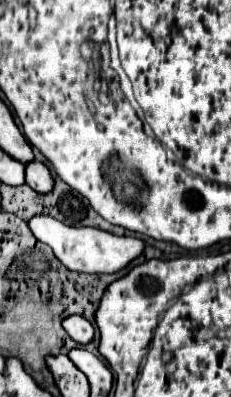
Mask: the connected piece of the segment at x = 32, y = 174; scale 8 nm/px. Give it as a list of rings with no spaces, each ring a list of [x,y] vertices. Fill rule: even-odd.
[[[41,161],[25,163],[25,183],[39,193],[49,193],[53,187],[53,179],[49,175],[49,169]]]

